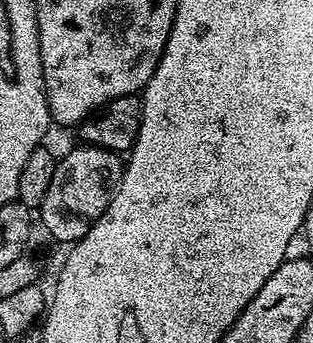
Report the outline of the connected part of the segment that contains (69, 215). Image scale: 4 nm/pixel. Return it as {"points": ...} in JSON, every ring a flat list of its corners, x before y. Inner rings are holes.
{"points":[[84,143,77,145,76,149,69,150,64,157,56,160,49,191,45,191,45,199,39,206,41,221,48,235,55,241,66,243,81,240,105,211,119,186,125,164,124,158,113,150]]}

